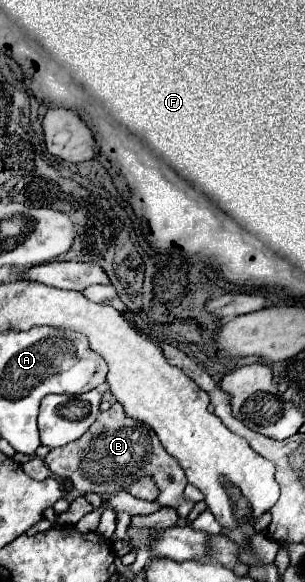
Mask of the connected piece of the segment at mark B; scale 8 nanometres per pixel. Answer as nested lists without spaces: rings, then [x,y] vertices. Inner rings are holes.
[[[113,403],[109,411],[103,411],[91,429],[79,437],[79,441],[51,449],[51,453],[45,457],[45,463],[53,475],[71,479],[73,487],[81,493],[121,493],[127,491],[127,485],[131,485],[135,479],[151,477],[159,489],[159,505],[171,507],[173,503],[181,503],[181,483],[185,485],[185,481],[181,481],[181,477],[185,477],[181,465],[163,449],[149,425],[143,425],[141,421],[129,419],[125,415],[121,403]]]

